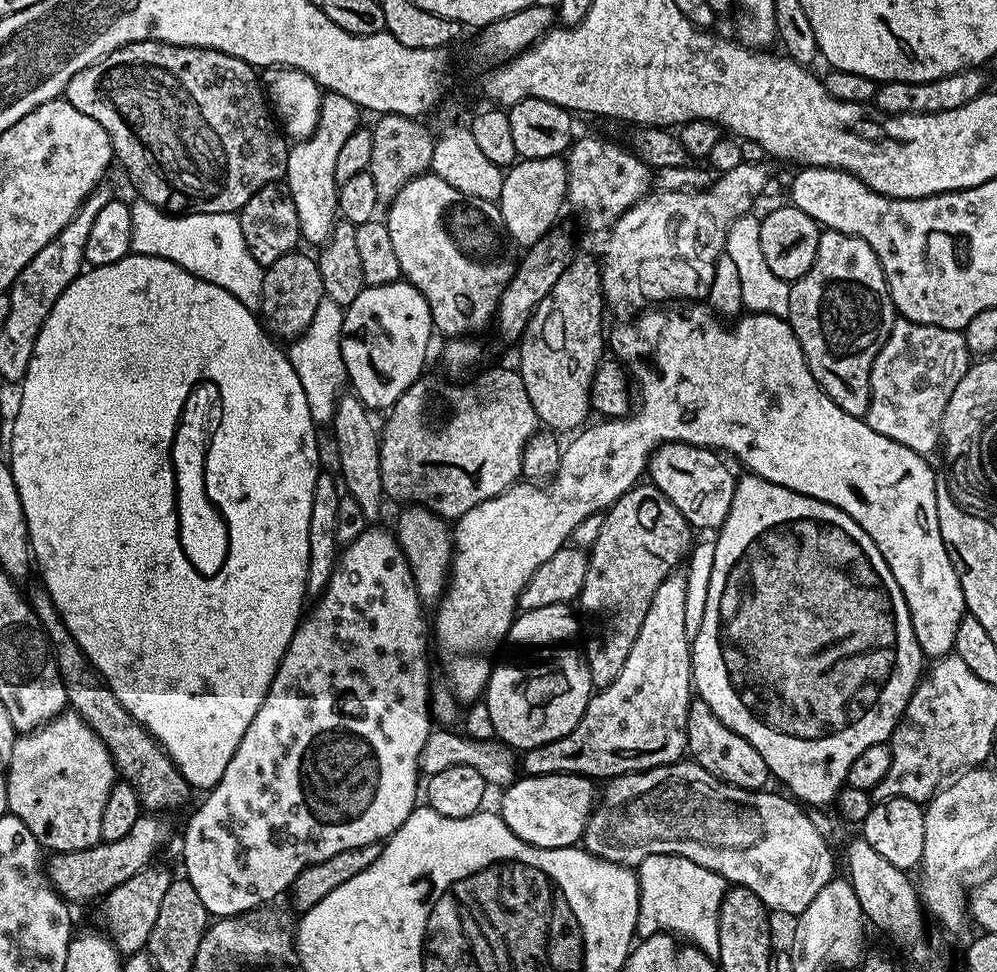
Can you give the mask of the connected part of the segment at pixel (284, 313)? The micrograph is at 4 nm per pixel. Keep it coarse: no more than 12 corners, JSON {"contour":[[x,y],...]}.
{"contour":[[282,254],[264,269],[259,315],[284,342],[326,299],[316,260]]}

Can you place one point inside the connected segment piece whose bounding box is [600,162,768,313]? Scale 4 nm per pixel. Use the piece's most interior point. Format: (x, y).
(665, 247)

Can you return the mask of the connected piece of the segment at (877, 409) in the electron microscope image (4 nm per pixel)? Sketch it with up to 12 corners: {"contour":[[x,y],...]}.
{"contour":[[897,319],[870,374],[870,430],[929,454],[970,353]]}

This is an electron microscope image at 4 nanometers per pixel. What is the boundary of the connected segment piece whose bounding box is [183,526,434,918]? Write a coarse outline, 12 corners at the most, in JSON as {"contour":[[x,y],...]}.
{"contour":[[365,527],[184,828],[209,917],[393,836],[430,624]]}

